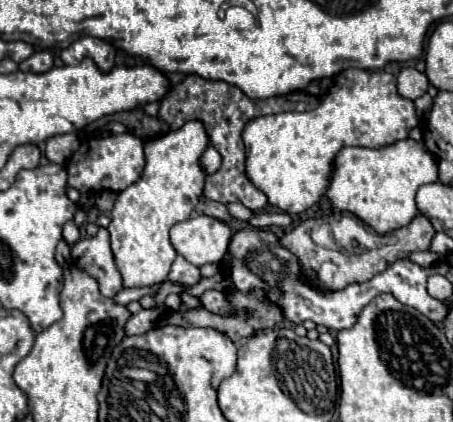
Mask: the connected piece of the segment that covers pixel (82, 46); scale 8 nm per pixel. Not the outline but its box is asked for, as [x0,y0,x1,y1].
[61,36,115,72]

